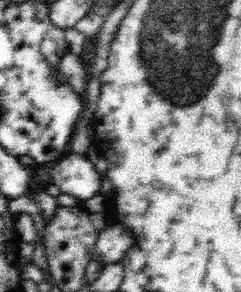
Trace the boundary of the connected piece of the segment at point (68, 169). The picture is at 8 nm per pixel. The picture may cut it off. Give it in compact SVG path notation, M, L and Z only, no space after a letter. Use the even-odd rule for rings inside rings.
M68 152L61 160L54 162L50 174L51 184L57 184L63 194L69 194L83 203L101 194L105 176L93 167L86 156Z

